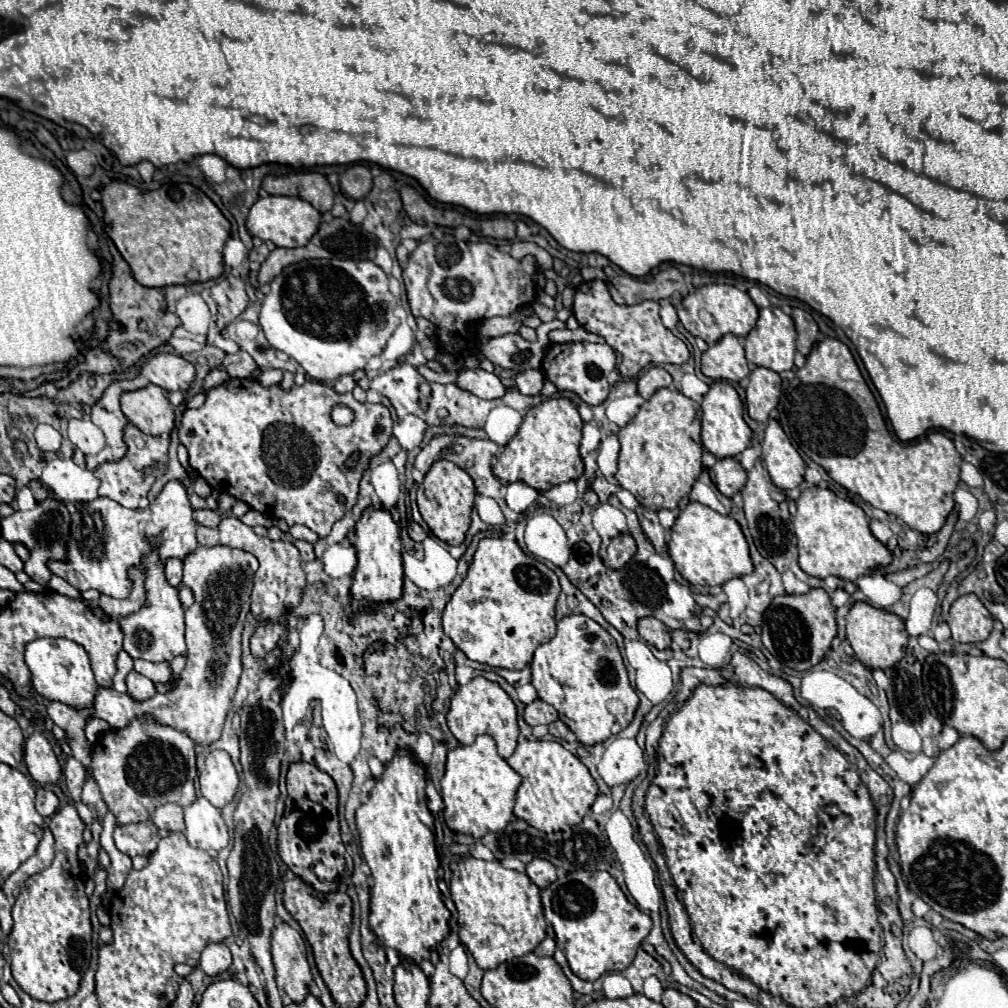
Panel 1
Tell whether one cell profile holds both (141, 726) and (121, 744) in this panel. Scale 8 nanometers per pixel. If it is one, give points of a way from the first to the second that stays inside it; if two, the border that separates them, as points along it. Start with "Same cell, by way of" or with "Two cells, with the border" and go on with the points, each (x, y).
Same cell, by way of (129, 738)

